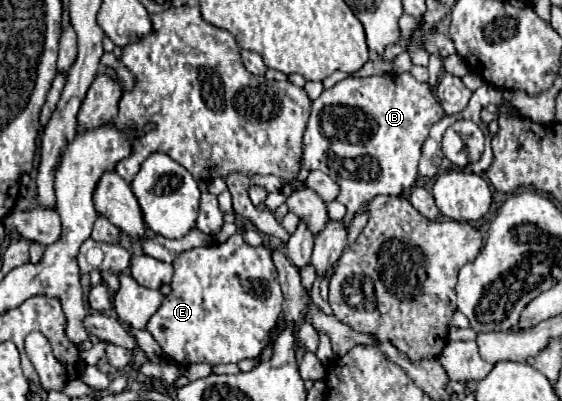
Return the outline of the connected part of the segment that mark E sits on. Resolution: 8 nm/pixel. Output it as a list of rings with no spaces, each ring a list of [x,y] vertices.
[[[246,226],[238,228],[234,236],[230,236],[222,244],[192,248],[182,252],[174,260],[174,278],[170,282],[172,292],[164,296],[156,314],[148,320],[146,330],[160,344],[166,358],[186,368],[188,364],[238,364],[244,358],[258,358],[262,348],[266,346],[266,338],[270,330],[276,326],[280,308],[282,308],[282,292],[276,280],[276,266],[272,262],[270,246],[250,246],[242,232]]]

